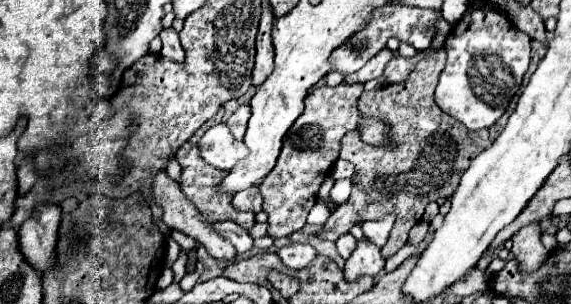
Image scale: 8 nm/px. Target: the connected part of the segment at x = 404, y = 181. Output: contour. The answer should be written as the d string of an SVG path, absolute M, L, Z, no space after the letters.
M445 49L437 53L437 57L427 57L419 61L407 81L399 85L387 85L375 91L363 91L357 101L361 117L379 117L390 125L389 147L374 147L361 141L361 133L349 131L341 139L339 157L347 159L355 165L353 175L353 191L345 205L337 207L327 223L323 225L317 237L337 241L339 235L349 233L349 223L355 223L355 217L361 219L381 219L389 213L395 215L395 225L389 233L387 243L381 249L385 259L393 257L405 243L407 233L417 221L423 217L423 209L427 203L435 201L437 191L449 191L449 195L457 189L457 183L469 163L491 145L489 131L469 131L461 121L443 113L435 101L435 85L439 73L445 65Z

